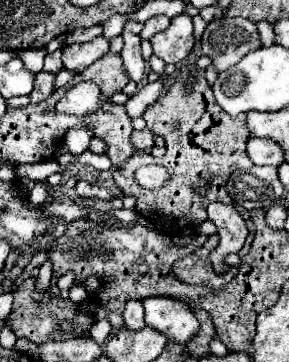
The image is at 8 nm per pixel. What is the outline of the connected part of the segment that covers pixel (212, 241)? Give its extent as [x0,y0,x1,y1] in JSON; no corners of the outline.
[174,234,238,290]

